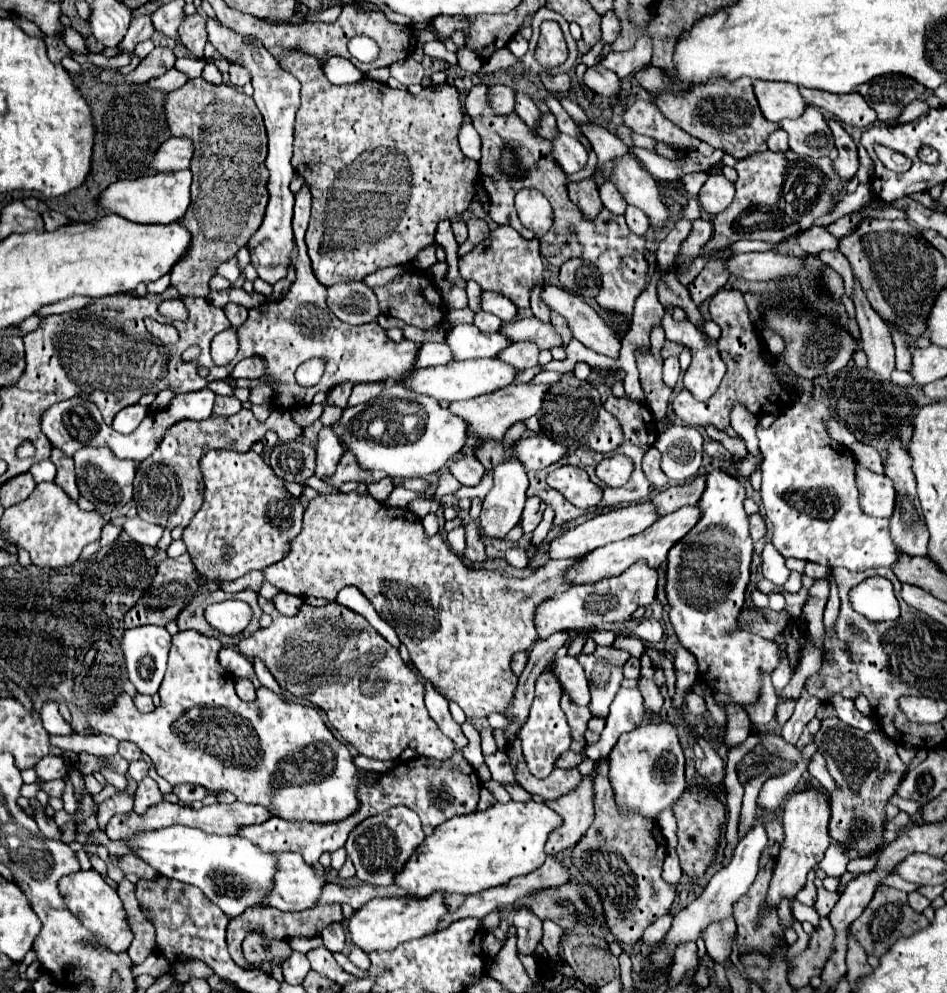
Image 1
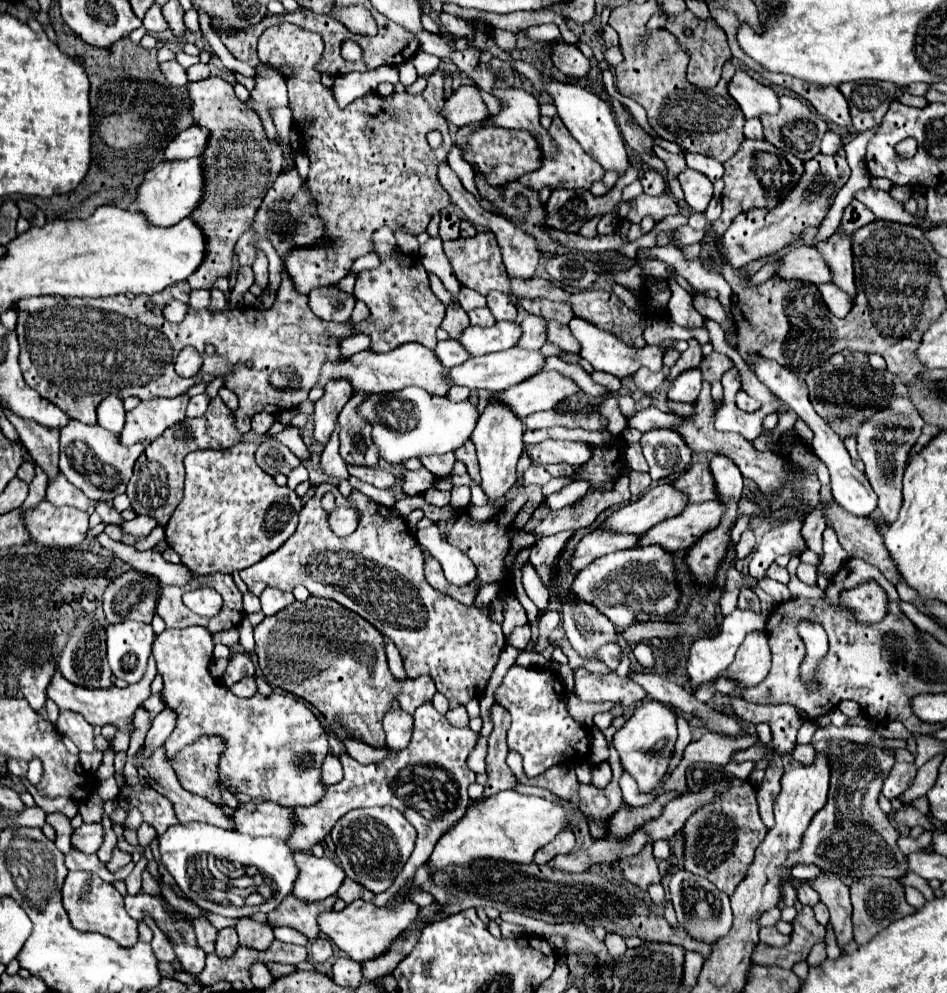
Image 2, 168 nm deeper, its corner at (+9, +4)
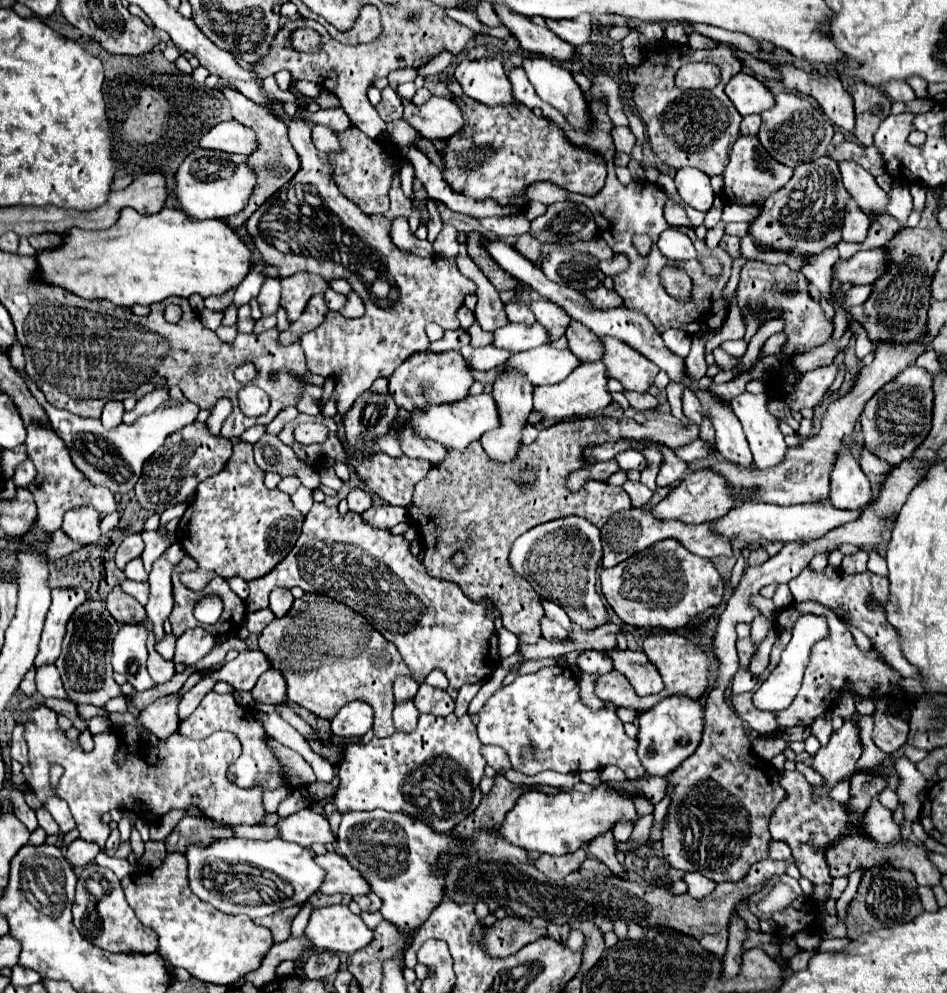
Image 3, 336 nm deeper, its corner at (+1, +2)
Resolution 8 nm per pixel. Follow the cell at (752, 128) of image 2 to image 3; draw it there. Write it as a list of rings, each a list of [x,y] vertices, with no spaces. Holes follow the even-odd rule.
[[[750,114],[750,116],[744,116],[742,122],[740,122],[740,132],[742,134],[752,134],[756,136],[756,130],[760,128],[760,116],[756,114]]]

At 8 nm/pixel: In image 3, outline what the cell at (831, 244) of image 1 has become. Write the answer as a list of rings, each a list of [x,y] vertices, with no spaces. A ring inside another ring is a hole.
[[[850,198],[844,206],[844,226],[842,236],[846,242],[864,242],[870,228],[868,214]]]

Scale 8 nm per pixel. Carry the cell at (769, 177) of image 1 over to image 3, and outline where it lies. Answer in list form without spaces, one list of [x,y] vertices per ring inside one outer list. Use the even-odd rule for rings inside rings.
[[[740,136],[730,148],[730,162],[722,178],[724,178],[726,202],[762,206],[770,194],[780,190],[792,178],[792,168],[780,166],[780,162],[770,158],[770,154],[760,146],[756,136]]]

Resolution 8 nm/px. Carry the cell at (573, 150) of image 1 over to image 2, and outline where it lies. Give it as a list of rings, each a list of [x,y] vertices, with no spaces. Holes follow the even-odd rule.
[[[502,78],[496,82],[496,92],[492,92],[496,98],[502,100],[504,110],[498,116],[488,116],[488,119],[466,124],[464,128],[458,128],[456,144],[468,144],[468,138],[472,132],[478,132],[488,125],[503,126],[504,128],[516,128],[516,130],[528,130],[544,156],[554,156],[558,152],[556,142],[548,134],[548,130],[540,124],[540,102],[526,90],[508,86]]]

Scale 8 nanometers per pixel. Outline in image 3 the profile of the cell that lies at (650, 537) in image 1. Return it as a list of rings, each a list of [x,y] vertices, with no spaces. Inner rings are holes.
[[[748,502],[744,506],[738,506],[736,510],[730,510],[724,518],[714,522],[716,534],[722,536],[736,536],[740,540],[748,540],[752,544],[756,542],[808,542],[814,538],[824,536],[826,532],[844,526],[846,522],[856,520],[862,514],[862,510],[836,510],[828,502],[824,504],[808,504],[808,506],[774,506],[766,502]]]

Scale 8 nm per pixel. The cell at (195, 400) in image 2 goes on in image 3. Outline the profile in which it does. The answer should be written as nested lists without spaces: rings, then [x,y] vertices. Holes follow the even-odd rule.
[[[24,374],[24,378],[26,378],[26,384],[28,384],[32,396],[46,410],[48,420],[52,424],[52,430],[66,442],[66,446],[70,450],[70,456],[72,456],[72,462],[76,464],[76,468],[82,474],[86,474],[86,478],[90,478],[90,482],[108,486],[114,494],[116,492],[120,492],[120,494],[132,492],[136,480],[142,474],[142,464],[154,454],[154,450],[158,450],[164,444],[164,440],[170,434],[174,434],[180,428],[192,424],[196,420],[198,412],[200,412],[200,408],[196,408],[188,400],[168,398],[152,414],[144,414],[144,416],[136,418],[134,424],[130,424],[130,426],[120,424],[120,426],[116,426],[112,430],[106,430],[100,420],[80,418],[76,414],[70,414],[68,410],[54,408],[52,404],[46,402],[44,394],[38,390],[36,384],[32,384],[32,380],[26,374]]]

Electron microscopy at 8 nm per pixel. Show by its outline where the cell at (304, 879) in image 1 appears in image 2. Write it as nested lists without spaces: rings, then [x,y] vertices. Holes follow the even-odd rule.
[[[294,852],[294,862],[298,866],[298,878],[292,894],[298,900],[310,904],[338,892],[344,880],[344,870],[336,866],[328,856],[316,858],[310,852]]]

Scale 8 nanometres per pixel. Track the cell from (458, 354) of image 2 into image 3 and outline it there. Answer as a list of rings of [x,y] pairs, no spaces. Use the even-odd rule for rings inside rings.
[[[464,346],[462,350],[462,356],[466,358],[468,366],[472,370],[492,370],[492,368],[500,368],[510,352],[504,350],[504,348],[498,348],[498,346],[484,346],[484,348],[472,348],[472,346]]]

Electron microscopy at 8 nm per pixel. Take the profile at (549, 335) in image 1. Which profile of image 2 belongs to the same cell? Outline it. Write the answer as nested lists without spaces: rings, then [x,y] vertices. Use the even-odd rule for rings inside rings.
[[[546,320],[546,340],[560,346],[560,350],[566,350],[566,352],[578,352],[580,350],[580,344],[570,334],[568,326],[556,324],[556,320]]]

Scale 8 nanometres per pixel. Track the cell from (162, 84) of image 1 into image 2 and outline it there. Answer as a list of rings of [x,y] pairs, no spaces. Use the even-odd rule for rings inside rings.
[[[176,60],[162,62],[162,64],[160,64],[160,70],[162,70],[164,78],[166,78],[168,82],[172,82],[172,86],[186,86],[186,84],[188,84],[186,70],[184,70]]]

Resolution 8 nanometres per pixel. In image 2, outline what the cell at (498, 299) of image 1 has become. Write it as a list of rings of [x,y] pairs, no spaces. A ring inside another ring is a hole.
[[[494,290],[486,298],[488,298],[488,308],[492,310],[496,320],[516,320],[516,306],[506,294]]]

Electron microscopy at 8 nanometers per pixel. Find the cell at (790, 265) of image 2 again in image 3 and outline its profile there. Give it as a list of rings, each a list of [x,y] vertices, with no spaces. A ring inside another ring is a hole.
[[[884,248],[876,250],[860,250],[854,258],[840,262],[834,270],[836,278],[844,282],[852,282],[854,286],[876,282],[884,270],[888,270],[888,256]]]

